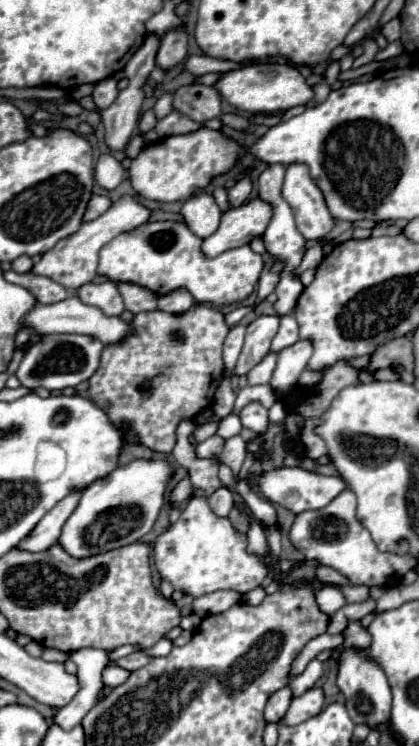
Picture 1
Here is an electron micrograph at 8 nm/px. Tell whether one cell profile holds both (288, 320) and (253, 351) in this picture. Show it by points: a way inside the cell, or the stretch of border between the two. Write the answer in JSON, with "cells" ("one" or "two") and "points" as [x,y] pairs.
{"cells":"two","points":[[271,351],[271,343],[274,339],[274,336],[276,336],[276,334],[278,333],[281,317]]}

